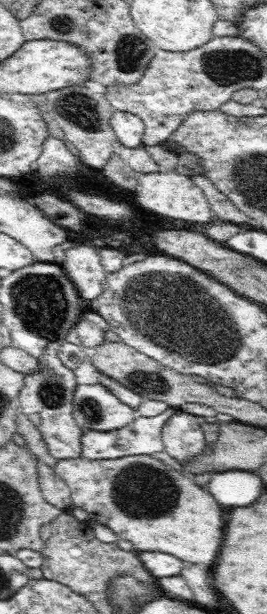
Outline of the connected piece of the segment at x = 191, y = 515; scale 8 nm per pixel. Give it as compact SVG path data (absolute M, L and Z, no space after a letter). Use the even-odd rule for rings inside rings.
M129 455L119 459L87 460L69 458L56 460L55 473L70 487L73 507L83 508L92 518L107 525L119 539L131 541L141 552L161 552L175 555L183 561L213 565L217 549L221 549L225 517L221 505L208 491L199 489L181 470L167 464L156 455Z

